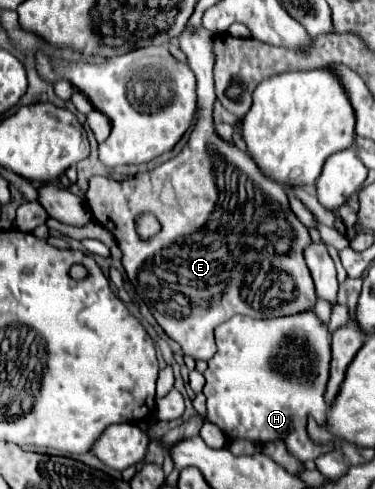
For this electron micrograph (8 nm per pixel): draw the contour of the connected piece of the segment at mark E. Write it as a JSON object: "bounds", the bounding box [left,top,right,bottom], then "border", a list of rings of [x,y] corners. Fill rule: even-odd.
{"bounds":[85,27,317,361],"border":[[[187,27],[179,35],[179,45],[189,59],[191,71],[197,77],[197,97],[201,107],[201,117],[195,125],[195,131],[191,133],[189,143],[171,161],[155,167],[153,171],[139,173],[133,179],[115,181],[109,177],[93,177],[89,181],[85,201],[95,221],[99,221],[103,227],[105,219],[111,221],[111,231],[117,239],[119,249],[123,251],[123,267],[127,271],[127,277],[135,285],[139,297],[147,303],[159,327],[167,333],[167,337],[181,345],[185,355],[209,361],[211,355],[217,351],[217,347],[213,347],[213,329],[219,323],[231,319],[237,313],[255,319],[301,313],[315,307],[317,295],[311,273],[303,259],[303,249],[311,243],[311,237],[307,227],[299,223],[299,219],[289,209],[285,191],[279,183],[273,183],[273,179],[261,175],[261,169],[245,153],[241,153],[233,145],[223,143],[215,135],[211,119],[215,103],[213,33],[205,27]],[[143,211],[151,211],[161,223],[161,233],[149,241],[139,239],[139,235],[135,233],[135,217]]]}

